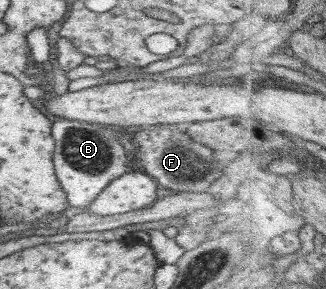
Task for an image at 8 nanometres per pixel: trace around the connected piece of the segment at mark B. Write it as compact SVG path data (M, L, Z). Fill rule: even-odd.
M61 119L52 123L50 132L55 140L51 157L54 174L71 208L85 209L111 180L129 171L129 161L118 141L120 135L126 133L123 127L115 130L112 125Z

